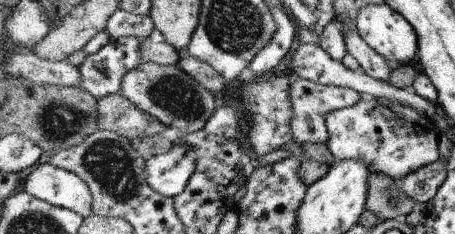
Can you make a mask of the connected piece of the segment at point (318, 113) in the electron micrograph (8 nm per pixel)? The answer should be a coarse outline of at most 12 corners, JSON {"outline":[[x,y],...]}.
{"outline":[[293,82],[293,141],[328,140],[325,116],[357,104],[347,87]]}

